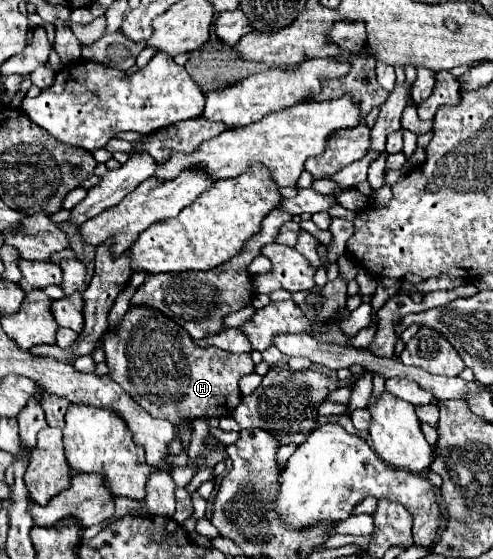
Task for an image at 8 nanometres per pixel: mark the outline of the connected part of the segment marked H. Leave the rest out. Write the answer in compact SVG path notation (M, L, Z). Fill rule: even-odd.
M131 307L119 323L117 333L107 331L103 335L103 351L111 369L111 379L117 381L153 417L167 419L173 425L199 417L231 415L241 403L241 391L237 383L243 375L253 373L255 367L249 353L229 353L219 347L195 347L193 339L183 327L177 327L171 319L151 307Z

